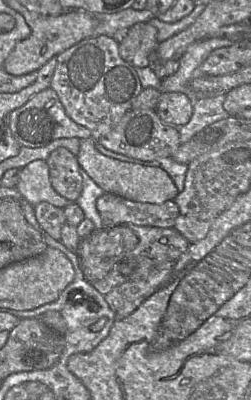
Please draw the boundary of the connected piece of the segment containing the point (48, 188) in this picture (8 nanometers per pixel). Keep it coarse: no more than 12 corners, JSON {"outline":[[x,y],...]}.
{"outline":[[46,160],[23,167],[16,188],[33,206],[70,203],[53,189]]}

